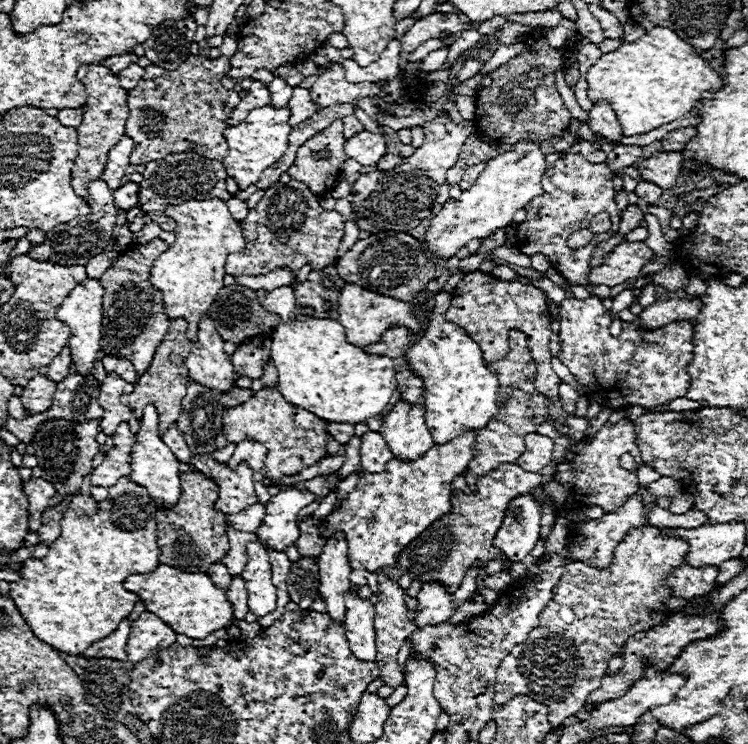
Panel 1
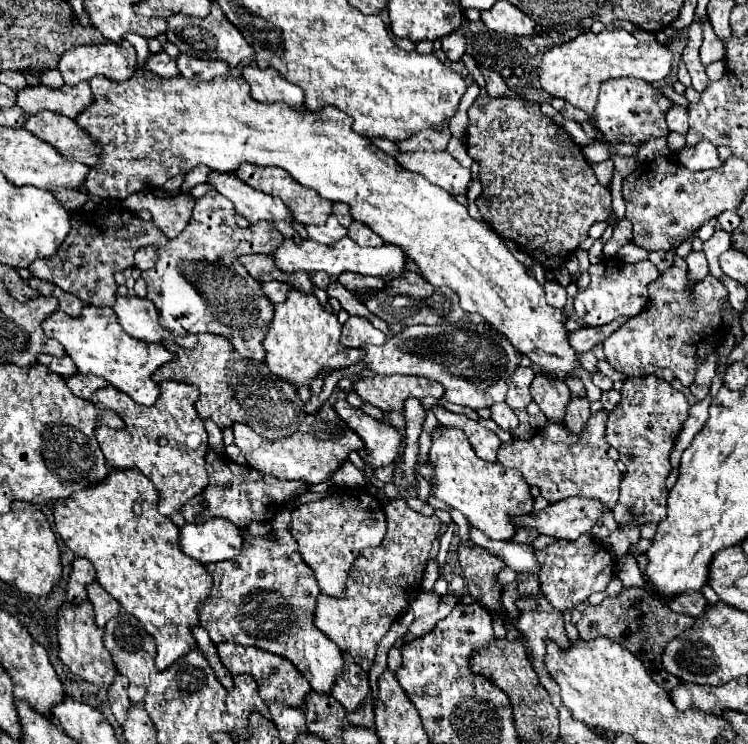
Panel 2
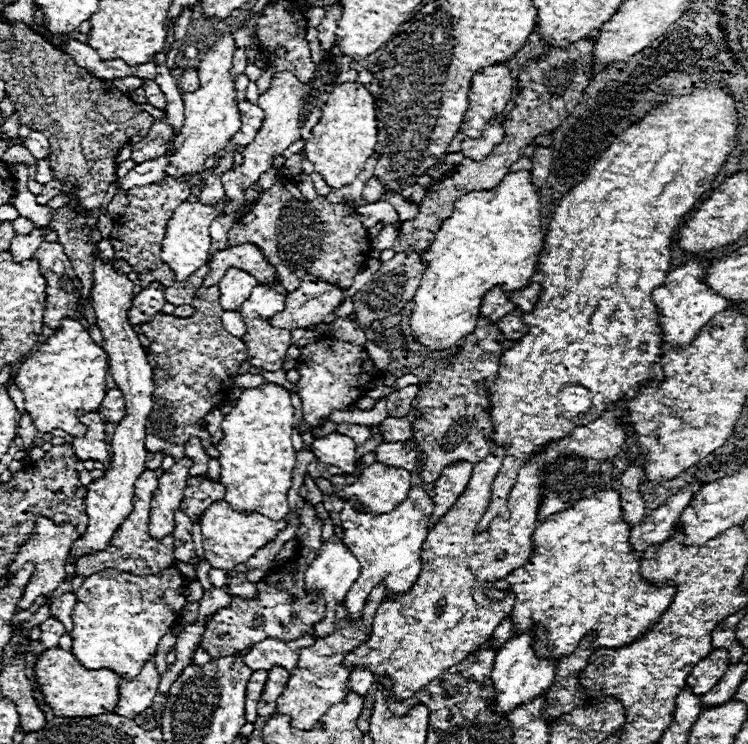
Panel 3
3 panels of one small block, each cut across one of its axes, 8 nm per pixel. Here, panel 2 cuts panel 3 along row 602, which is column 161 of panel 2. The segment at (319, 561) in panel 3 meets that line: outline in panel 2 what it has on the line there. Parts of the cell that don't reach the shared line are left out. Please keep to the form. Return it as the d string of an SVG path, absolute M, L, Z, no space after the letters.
M116 294L114 312L118 316L118 324L132 338L138 338L144 342L162 342L164 338L170 338L172 342L176 342L182 348L194 348L196 346L196 336L184 336L184 338L172 336L158 322L158 312L156 312L154 304L146 298Z

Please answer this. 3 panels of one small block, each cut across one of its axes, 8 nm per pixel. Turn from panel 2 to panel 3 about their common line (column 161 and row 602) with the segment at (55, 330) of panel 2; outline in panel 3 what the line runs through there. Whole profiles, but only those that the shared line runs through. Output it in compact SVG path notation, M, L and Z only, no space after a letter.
M414 486L408 492L408 498L388 514L360 514L354 510L352 502L344 504L342 516L340 516L342 530L344 530L342 542L360 562L360 576L344 600L344 608L348 612L350 624L362 618L364 604L372 588L378 586L380 582L386 584L386 598L390 600L406 594L414 586L422 568L420 552L422 552L422 542L428 534L428 518L432 510L434 510L434 502L424 492L422 486Z

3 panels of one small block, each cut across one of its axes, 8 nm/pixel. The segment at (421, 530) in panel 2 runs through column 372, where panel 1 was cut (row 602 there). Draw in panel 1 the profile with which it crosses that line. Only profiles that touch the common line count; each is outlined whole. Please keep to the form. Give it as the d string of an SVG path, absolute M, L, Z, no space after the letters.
M644 524L626 534L608 568L598 570L582 562L568 564L550 604L540 612L540 626L532 630L532 636L524 644L514 646L514 658L510 652L502 660L496 676L494 704L528 694L548 706L552 728L576 714L588 694L600 688L600 680L616 648L624 646L628 636L652 628L664 618L664 614L650 614L650 610L670 596L668 576L684 562L686 552L686 540L680 536L662 536L656 526Z

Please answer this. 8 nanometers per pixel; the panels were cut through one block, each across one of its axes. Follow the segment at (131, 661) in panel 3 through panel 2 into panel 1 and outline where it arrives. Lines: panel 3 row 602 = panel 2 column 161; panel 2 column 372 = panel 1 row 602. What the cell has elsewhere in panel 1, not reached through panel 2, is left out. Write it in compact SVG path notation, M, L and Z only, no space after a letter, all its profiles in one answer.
M160 564L154 572L128 576L124 588L130 592L136 592L140 596L140 600L146 604L146 610L154 612L174 632L186 634L190 638L202 640L216 630L224 630L230 624L230 620L234 618L232 604L226 596L226 590L218 588L208 574L182 572L172 566Z

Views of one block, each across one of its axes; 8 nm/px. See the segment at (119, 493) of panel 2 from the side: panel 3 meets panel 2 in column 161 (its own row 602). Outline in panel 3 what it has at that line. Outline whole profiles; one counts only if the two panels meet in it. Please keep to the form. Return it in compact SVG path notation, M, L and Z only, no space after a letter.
M602 490L592 498L582 498L578 504L574 504L574 508L558 512L558 516L550 516L550 520L542 522L534 532L534 552L528 562L492 584L492 588L500 592L510 590L516 594L516 602L510 612L514 636L534 628L534 652L540 658L558 660L572 654L584 636L592 636L592 648L598 650L630 646L634 640L646 634L672 602L676 588L652 588L640 578L640 558L630 550L628 536L630 526L622 522L620 496L616 490Z

